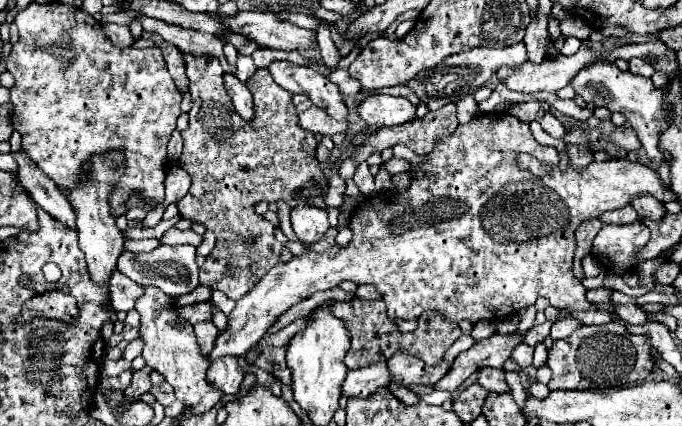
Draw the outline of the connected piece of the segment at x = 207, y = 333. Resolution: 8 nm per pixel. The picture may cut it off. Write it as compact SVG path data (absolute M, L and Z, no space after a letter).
M211 320L199 322L199 324L195 324L193 328L195 328L197 342L199 342L199 346L201 346L201 354L207 356L207 352L211 352L211 348L213 348L213 342L215 342L215 336L219 334L219 330L217 330L217 326L215 326Z

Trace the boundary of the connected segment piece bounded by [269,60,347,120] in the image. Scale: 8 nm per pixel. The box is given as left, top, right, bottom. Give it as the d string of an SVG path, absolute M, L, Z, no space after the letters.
M273 62L269 66L269 72L273 80L285 88L291 94L307 94L311 96L311 102L319 108L323 108L331 118L345 120L347 118L347 106L339 94L337 84L333 84L323 74L299 66L293 62Z

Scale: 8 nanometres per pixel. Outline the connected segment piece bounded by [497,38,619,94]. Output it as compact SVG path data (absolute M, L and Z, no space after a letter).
M609 38L605 44L597 44L597 42L589 42L589 46L581 46L581 50L573 56L559 56L555 60L545 60L543 64L531 64L531 62L525 62L525 64L519 64L519 66L501 66L497 70L497 78L499 82L503 82L509 90L517 90L517 92L523 92L523 94L533 94L533 92L541 92L541 90L547 90L547 92L557 92L561 88L565 88L569 82L571 82L571 76L575 76L575 72L579 72L579 68L585 68L587 64L593 64L595 60L599 60L599 56L603 52L611 52L615 50L619 44L615 38Z

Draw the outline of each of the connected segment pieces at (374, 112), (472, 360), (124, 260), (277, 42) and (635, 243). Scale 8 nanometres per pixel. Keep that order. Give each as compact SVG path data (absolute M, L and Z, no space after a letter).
M367 96L359 106L357 114L363 122L375 126L405 124L415 118L415 106L407 98L395 96Z
M535 306L525 308L518 312L519 326L513 334L493 334L491 338L485 338L481 342L475 342L469 350L459 354L451 372L443 380L435 384L435 390L455 392L463 386L463 382L477 370L491 366L501 368L503 362L511 356L513 348L523 342L523 336L533 328L535 324Z
M157 246L151 252L125 250L117 260L117 270L139 286L157 286L167 296L175 298L189 294L199 286L199 266L195 262L195 246Z
M239 12L233 18L219 18L235 32L241 32L257 44L277 50L311 50L317 48L317 36L313 30L299 28L287 20L281 20L273 12Z
M635 220L631 224L609 224L593 240L593 254L615 274L635 268L635 254L647 244L649 228Z

